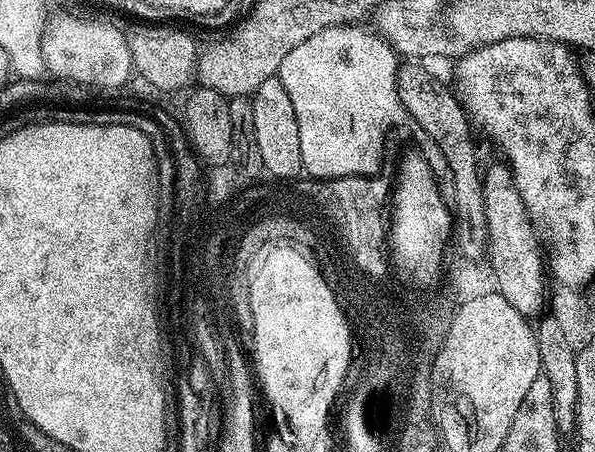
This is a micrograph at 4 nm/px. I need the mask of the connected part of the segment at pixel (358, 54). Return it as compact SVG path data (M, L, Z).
M346 24L315 32L315 36L287 52L276 72L295 107L299 152L303 152L301 169L310 179L337 179L341 174L373 170L378 153L387 149L385 138L389 134L389 122L393 122L401 107L397 95L399 55L379 34L363 27L361 24Z

